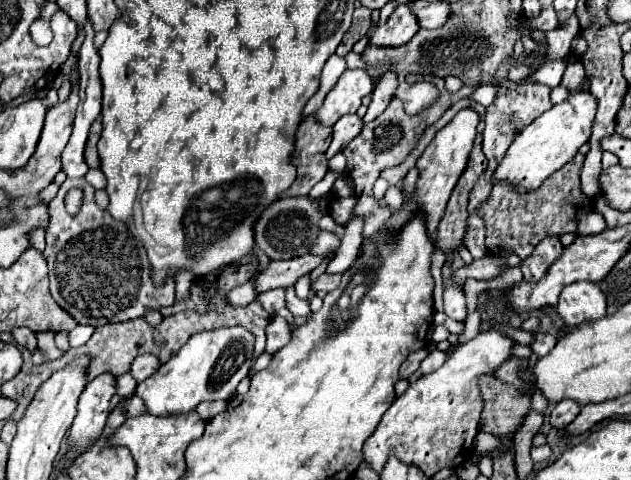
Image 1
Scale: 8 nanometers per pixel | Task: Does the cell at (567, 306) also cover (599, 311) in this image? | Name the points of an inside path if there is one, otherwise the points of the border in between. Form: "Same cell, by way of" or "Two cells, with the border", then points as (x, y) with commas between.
Same cell, by way of (583, 305)

